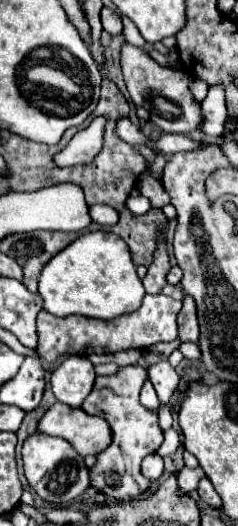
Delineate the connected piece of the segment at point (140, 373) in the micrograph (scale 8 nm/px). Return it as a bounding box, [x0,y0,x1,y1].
[81,364,163,500]

